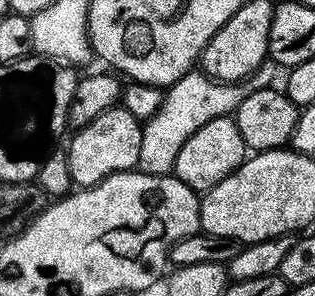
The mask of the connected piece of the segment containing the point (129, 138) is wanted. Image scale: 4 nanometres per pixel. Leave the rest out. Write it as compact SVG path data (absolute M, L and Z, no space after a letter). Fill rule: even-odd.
M117 106L98 114L86 127L79 129L76 136L66 145L68 161L70 162L70 178L77 189L92 188L98 182L102 182L110 174L133 171L138 165L138 150L142 147L142 124L136 119L134 113L127 107Z

